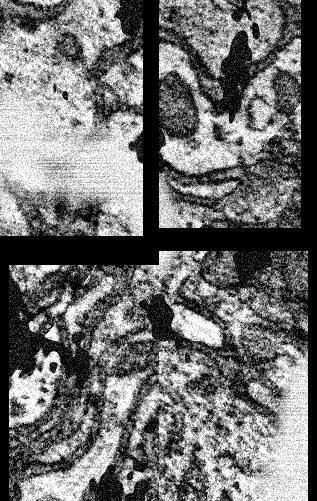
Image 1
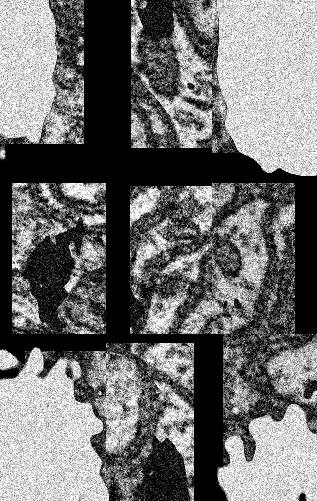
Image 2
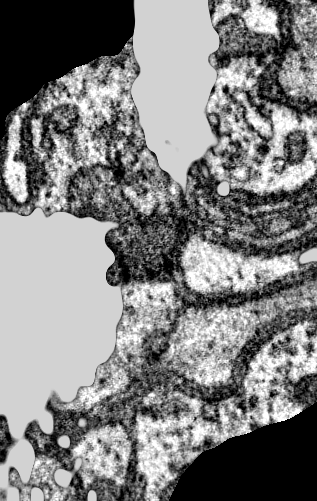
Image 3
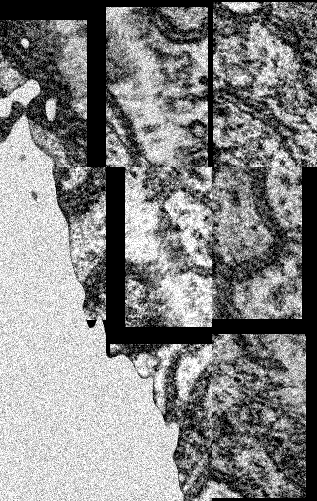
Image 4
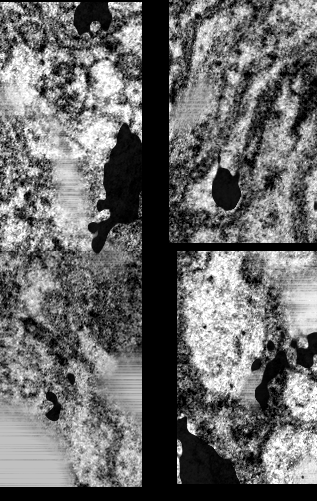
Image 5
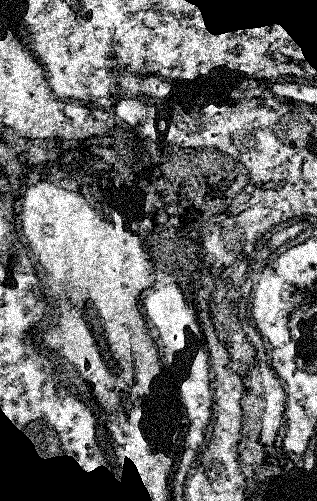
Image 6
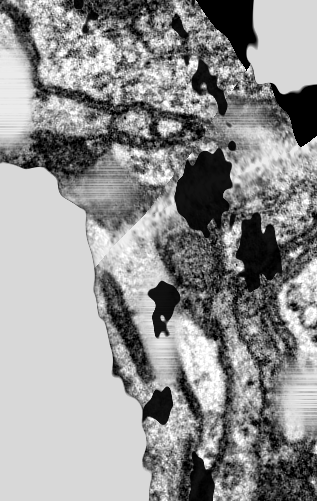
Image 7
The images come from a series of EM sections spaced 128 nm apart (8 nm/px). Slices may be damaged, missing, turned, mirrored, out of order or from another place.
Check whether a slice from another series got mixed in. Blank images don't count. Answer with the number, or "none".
none

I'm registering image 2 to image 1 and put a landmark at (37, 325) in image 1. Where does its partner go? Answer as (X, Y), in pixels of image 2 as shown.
(270, 215)

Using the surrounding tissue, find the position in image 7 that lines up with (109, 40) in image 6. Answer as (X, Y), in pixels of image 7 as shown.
(95, 76)

